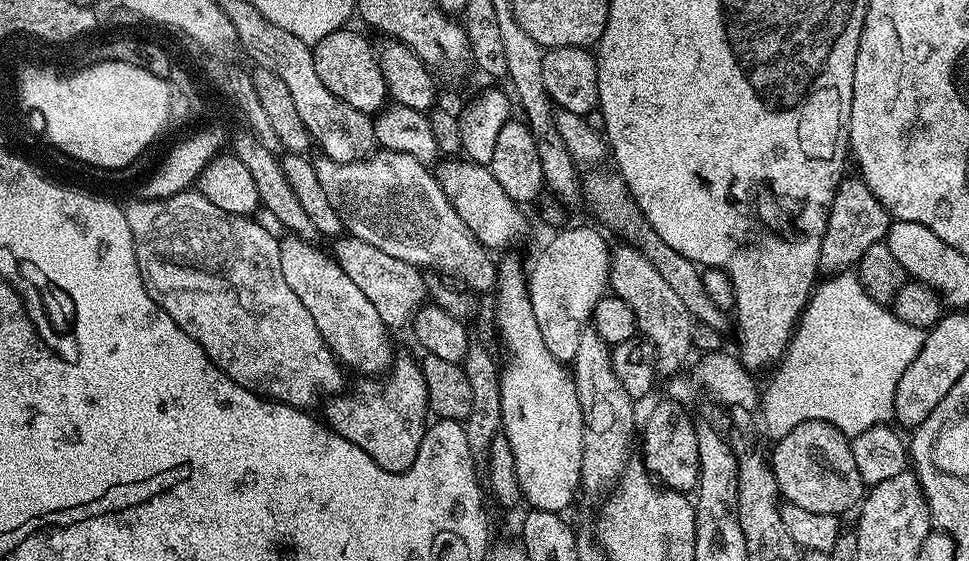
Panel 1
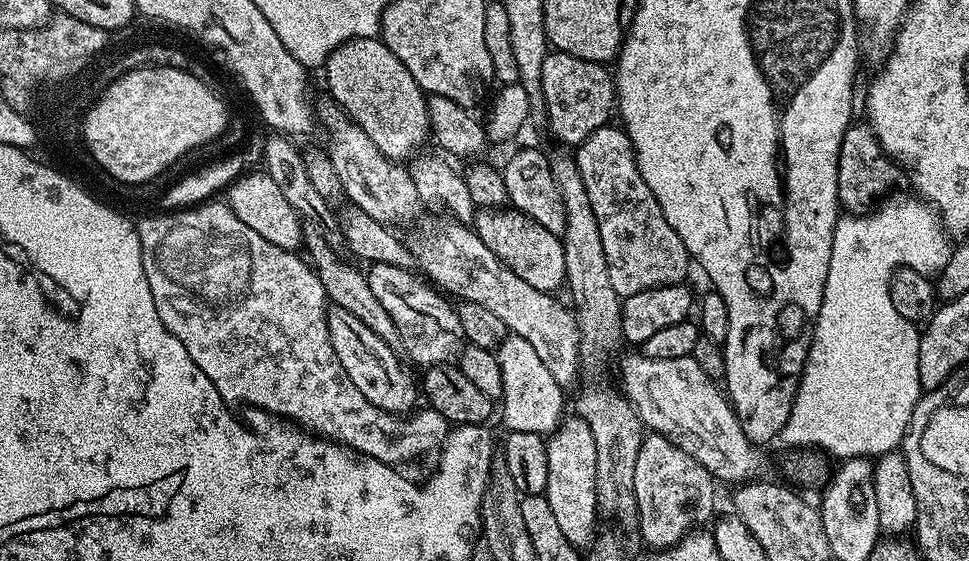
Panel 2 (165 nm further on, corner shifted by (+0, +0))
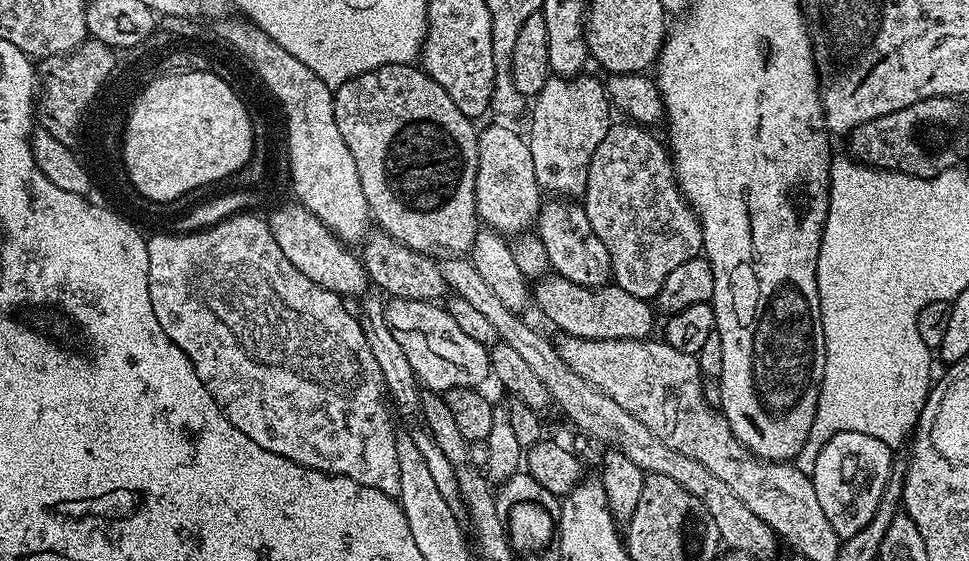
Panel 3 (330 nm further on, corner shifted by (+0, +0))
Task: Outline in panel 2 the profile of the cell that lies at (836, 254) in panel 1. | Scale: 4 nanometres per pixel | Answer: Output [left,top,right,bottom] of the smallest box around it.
[838,122,905,213]

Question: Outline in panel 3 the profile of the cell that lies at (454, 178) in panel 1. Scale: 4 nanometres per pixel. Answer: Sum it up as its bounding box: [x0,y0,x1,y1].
[530,274,653,340]

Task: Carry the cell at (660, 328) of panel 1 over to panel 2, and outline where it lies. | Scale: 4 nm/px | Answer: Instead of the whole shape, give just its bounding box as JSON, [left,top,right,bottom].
[575,126,690,298]

